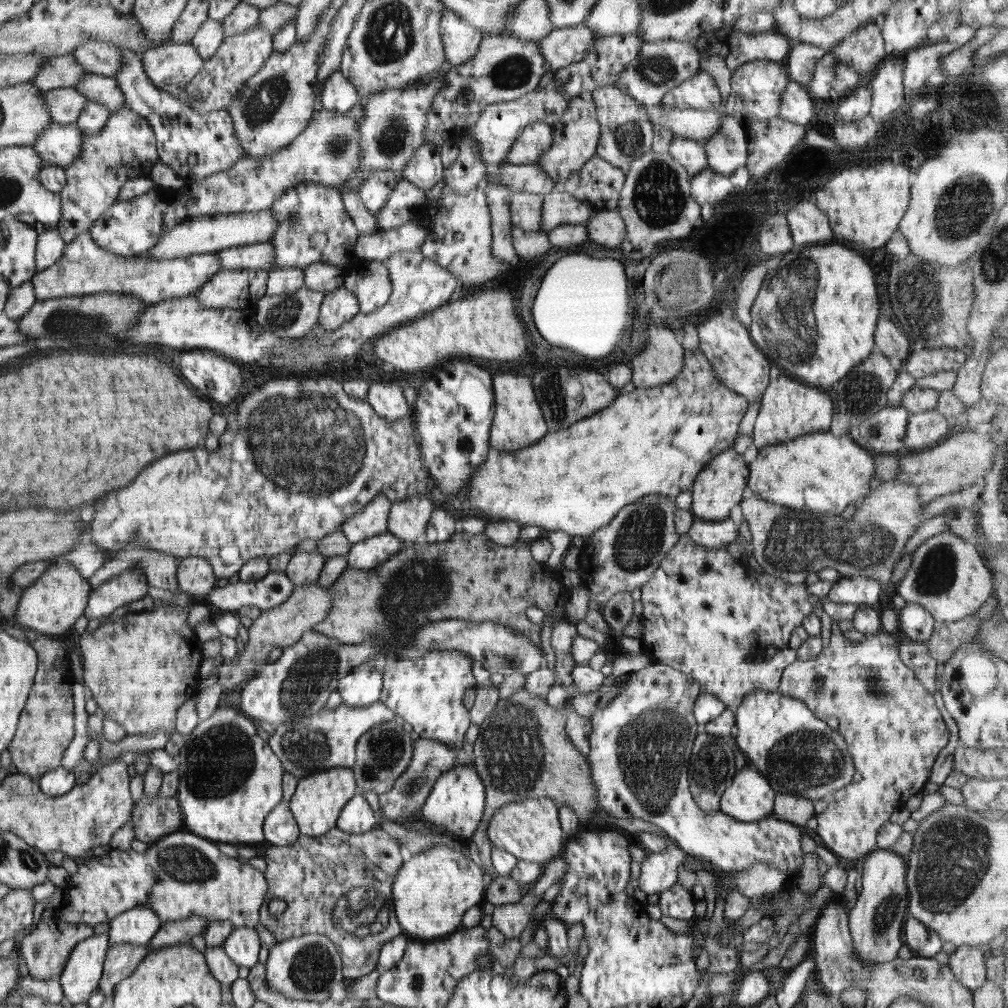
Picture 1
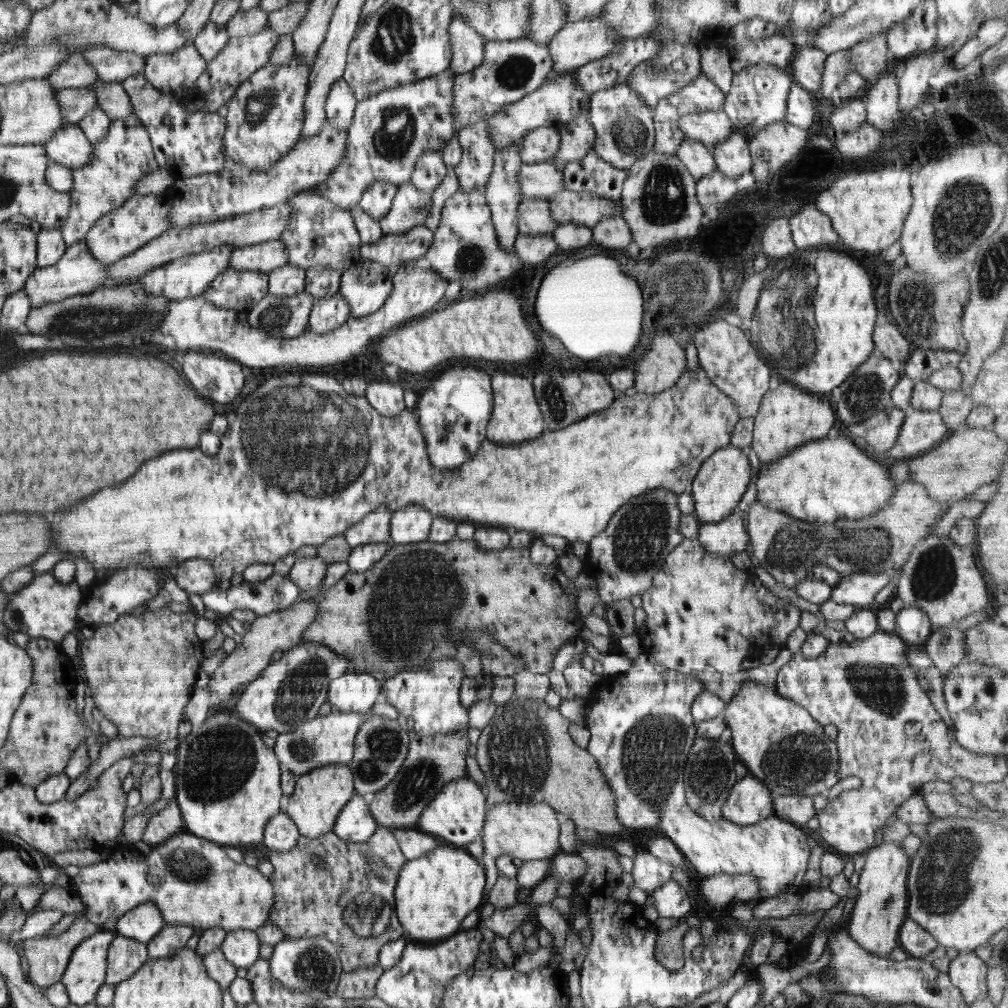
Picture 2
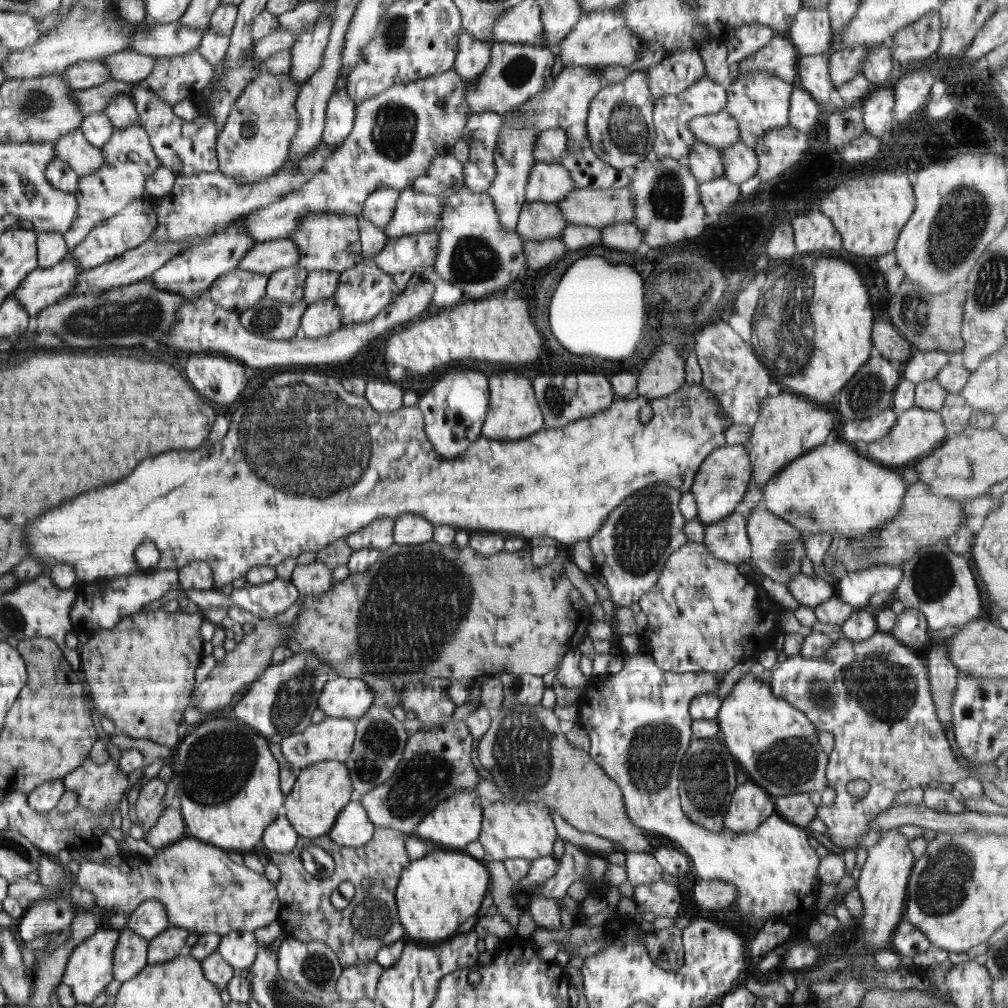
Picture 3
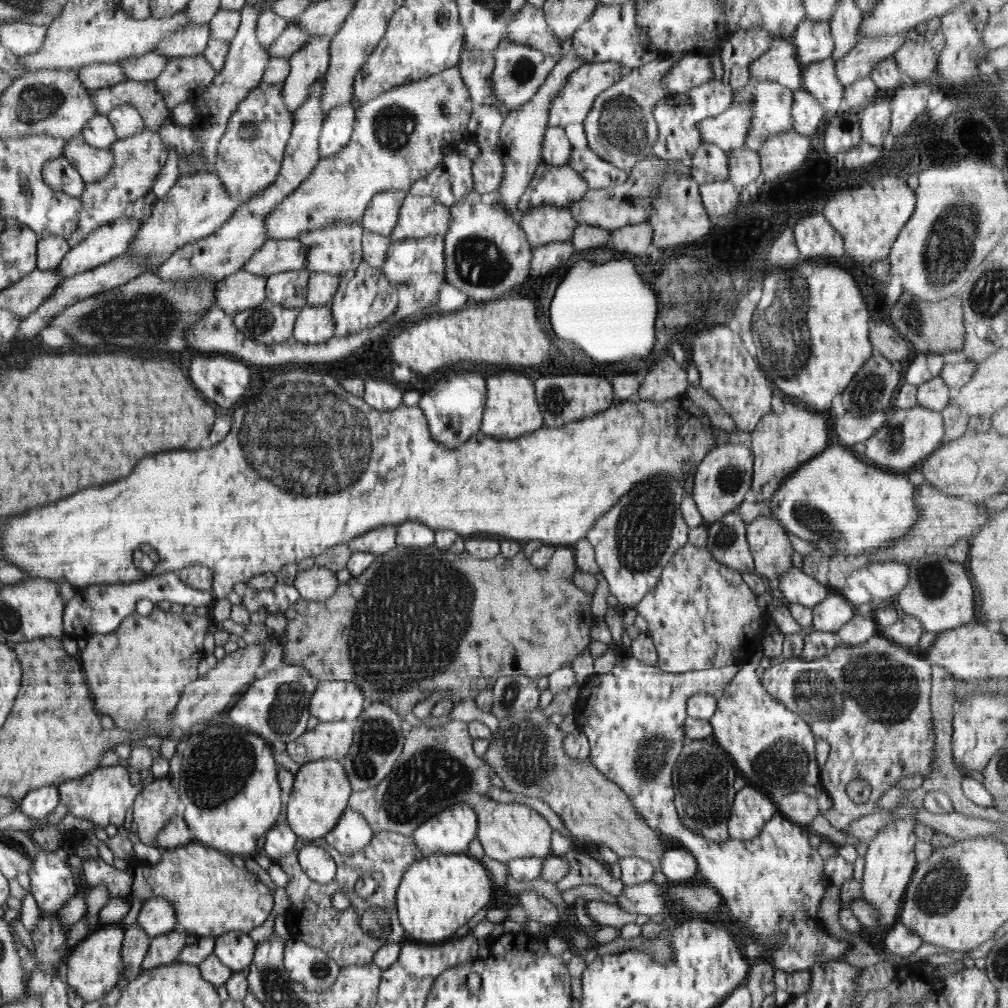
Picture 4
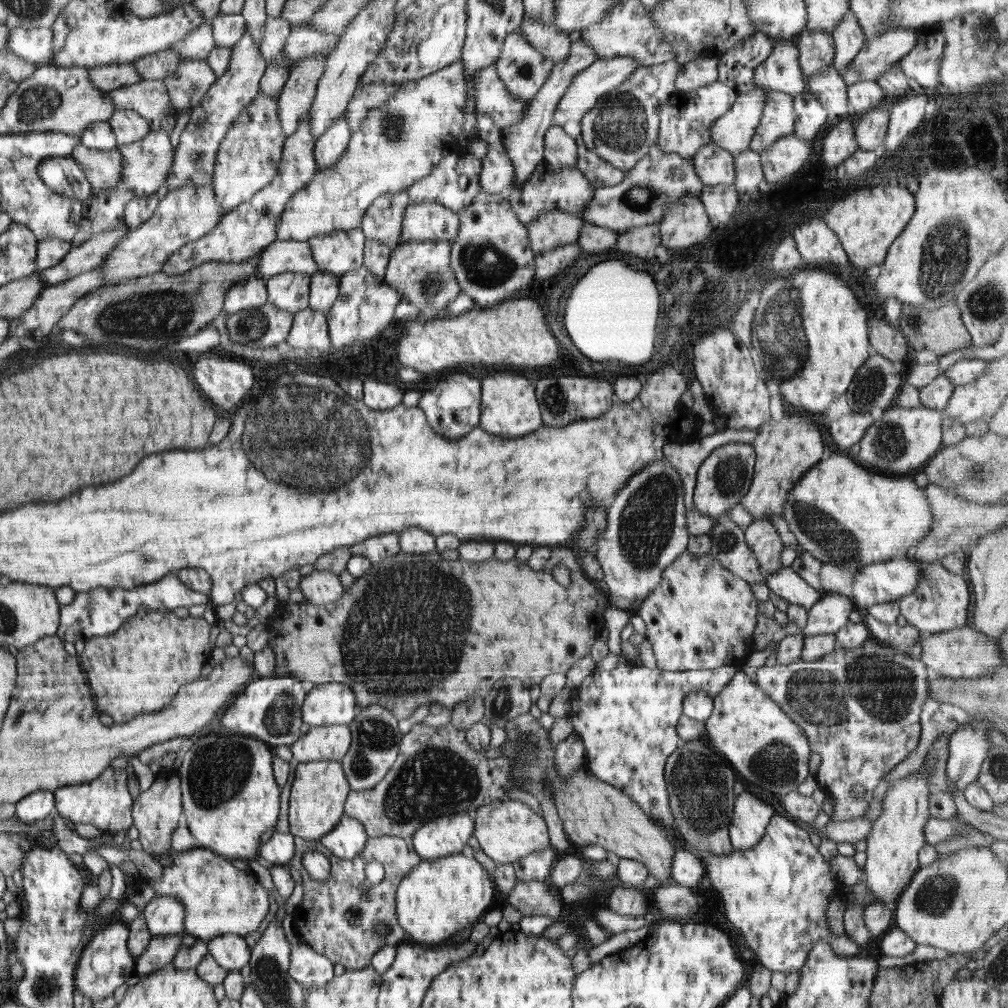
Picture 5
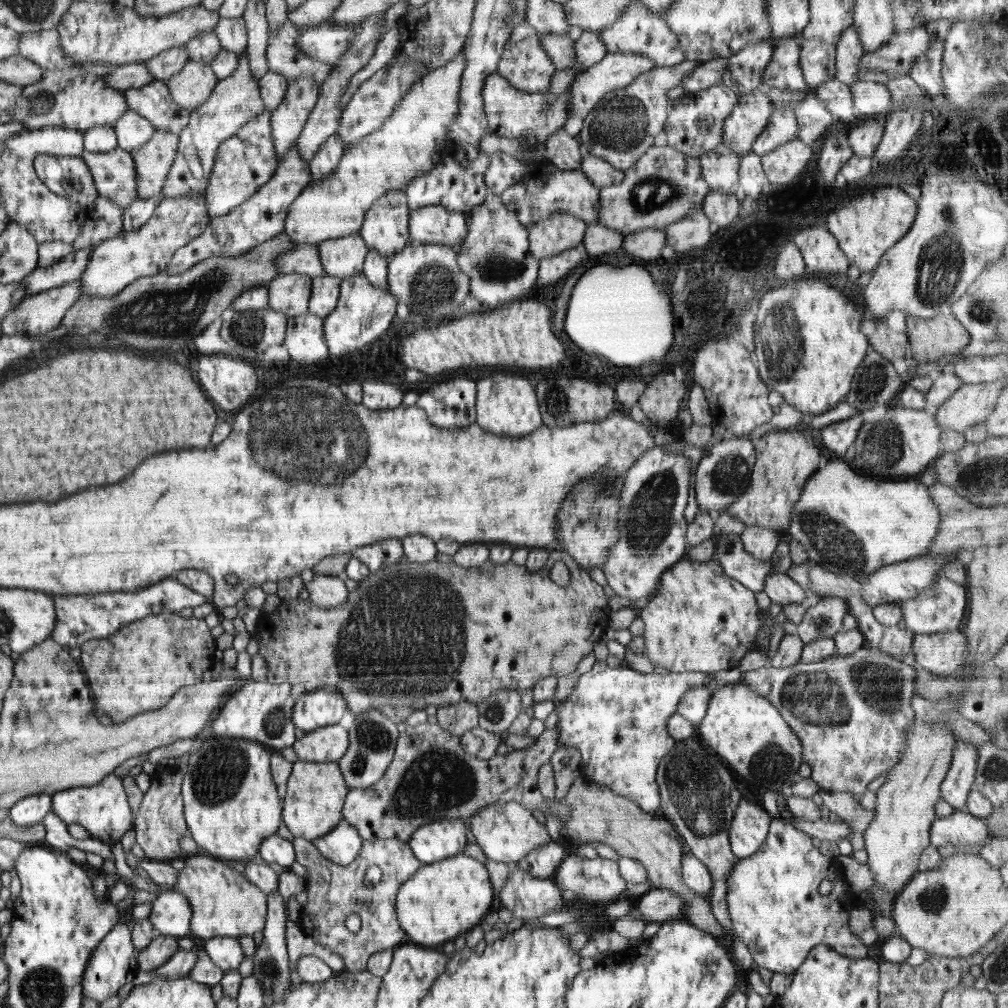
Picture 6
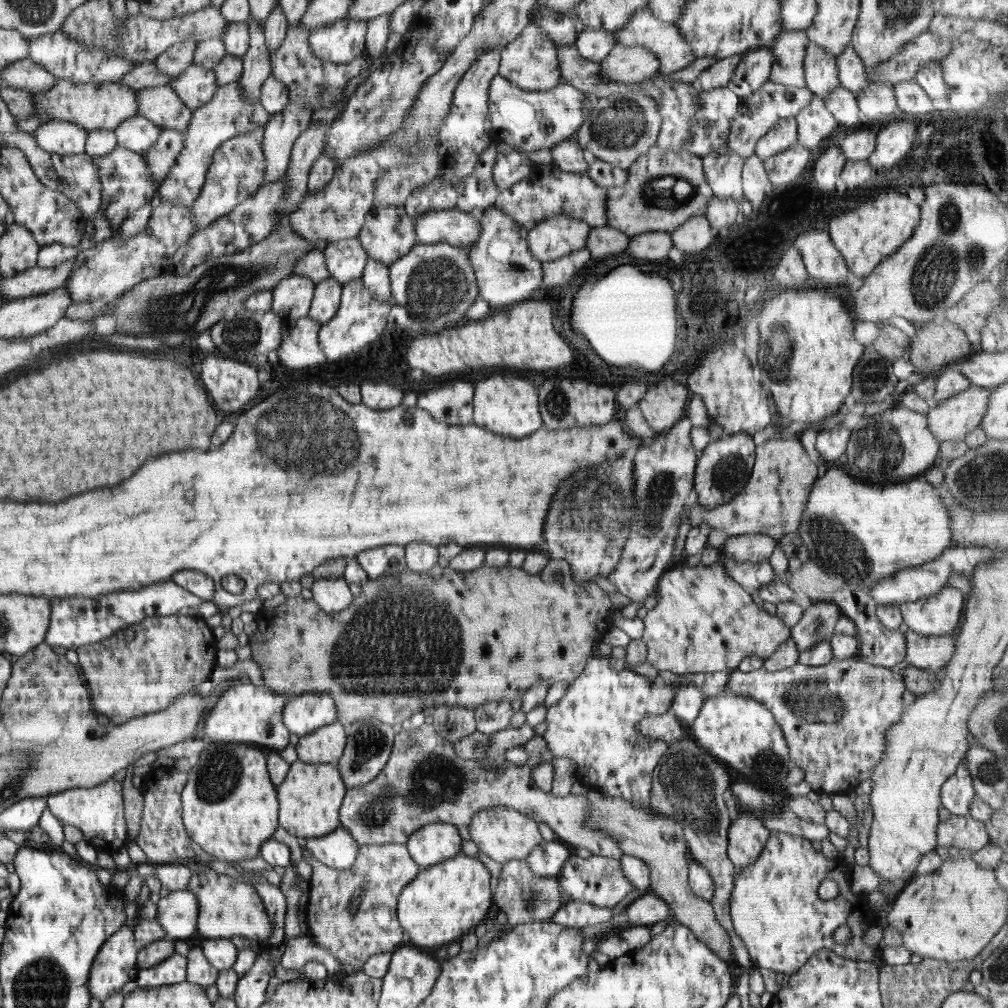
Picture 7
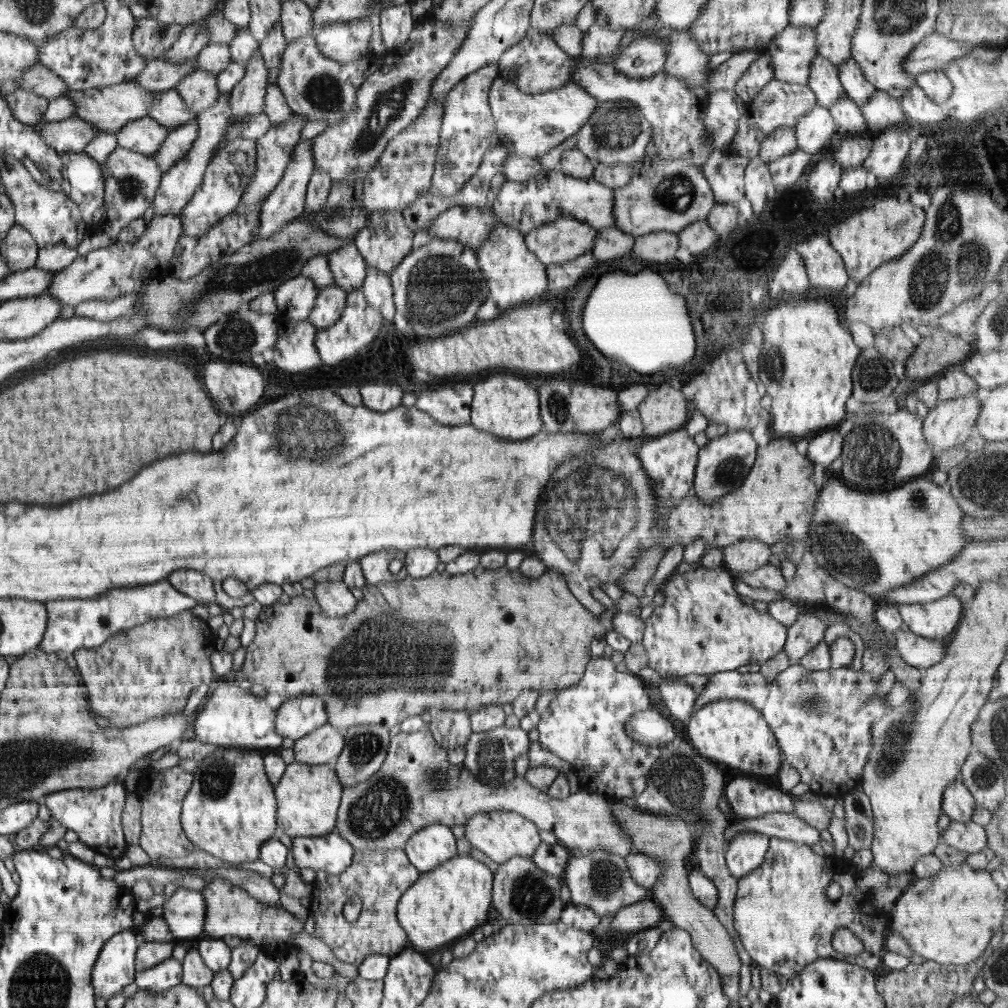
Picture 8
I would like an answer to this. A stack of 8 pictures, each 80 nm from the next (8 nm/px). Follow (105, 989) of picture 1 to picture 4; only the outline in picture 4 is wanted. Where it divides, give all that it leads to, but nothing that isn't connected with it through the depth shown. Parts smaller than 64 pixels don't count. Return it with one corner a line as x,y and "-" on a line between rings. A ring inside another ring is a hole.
136,922
125,928
125,940
121,948
125,962
124,980
135,980
141,973
141,964
149,949
151,939

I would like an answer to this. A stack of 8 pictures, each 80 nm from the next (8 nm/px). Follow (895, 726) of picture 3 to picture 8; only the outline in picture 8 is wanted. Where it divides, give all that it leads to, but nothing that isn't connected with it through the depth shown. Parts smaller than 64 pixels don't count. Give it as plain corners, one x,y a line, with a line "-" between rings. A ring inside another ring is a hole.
801,664
790,665
779,672
771,680
763,677
758,670
740,672
740,670
724,671
709,675
702,693
697,696
692,712
700,710
705,704
715,700
742,700
756,708
773,730
777,738
782,756
801,776
801,781
808,784
816,796
827,795
844,797
856,789
861,782
861,774
872,750
872,723
891,711
885,707
883,700
874,698
874,690
879,685
881,675
864,672
863,669
854,673
849,666
827,668
826,670
808,670

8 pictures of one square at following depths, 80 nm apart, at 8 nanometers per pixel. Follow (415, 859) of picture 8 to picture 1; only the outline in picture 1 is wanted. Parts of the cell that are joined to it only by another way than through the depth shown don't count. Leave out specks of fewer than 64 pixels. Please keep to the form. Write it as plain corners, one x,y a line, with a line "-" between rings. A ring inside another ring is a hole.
458,765
443,774
428,795
421,808
421,814
427,822
445,828
448,834
460,842
468,842
478,828
485,809
485,788
477,770
472,765

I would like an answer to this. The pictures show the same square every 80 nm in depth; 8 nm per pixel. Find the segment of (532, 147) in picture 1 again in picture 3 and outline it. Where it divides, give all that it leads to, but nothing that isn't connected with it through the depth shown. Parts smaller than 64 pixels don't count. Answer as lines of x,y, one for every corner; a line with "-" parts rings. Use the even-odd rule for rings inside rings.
563,128
539,131
533,155
535,162
556,164
562,161
567,152
568,136

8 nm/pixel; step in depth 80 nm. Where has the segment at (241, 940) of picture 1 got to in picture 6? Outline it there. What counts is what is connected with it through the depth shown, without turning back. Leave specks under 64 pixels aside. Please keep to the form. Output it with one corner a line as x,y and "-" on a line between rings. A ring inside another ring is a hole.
216,937
206,940
204,950
212,962
224,972
237,969
245,957
238,937

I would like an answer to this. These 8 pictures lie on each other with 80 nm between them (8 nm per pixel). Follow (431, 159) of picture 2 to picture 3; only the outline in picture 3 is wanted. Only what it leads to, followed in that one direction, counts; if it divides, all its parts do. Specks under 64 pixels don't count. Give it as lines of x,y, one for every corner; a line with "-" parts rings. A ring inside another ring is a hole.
436,155
426,174
414,180
412,189
424,194
440,196
449,186
455,185
462,189
464,185
464,163
454,155

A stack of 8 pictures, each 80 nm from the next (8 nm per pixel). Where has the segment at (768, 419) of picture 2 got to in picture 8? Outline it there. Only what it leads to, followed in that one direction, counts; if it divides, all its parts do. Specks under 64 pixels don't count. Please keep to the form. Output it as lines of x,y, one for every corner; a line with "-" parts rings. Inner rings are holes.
619,436
602,450
588,451
583,457
576,455
571,462
563,462
552,473
554,478
544,486
542,500
538,502
538,512
533,526
532,551
547,570
555,570
564,575
570,592
584,608
594,616
603,614
604,606
594,599
590,589
604,583
619,585
619,578
637,564
638,556
653,544
661,544
664,554
674,546
682,544
684,548
695,538
704,538
705,544
716,544
718,548
730,546
739,540
753,538
761,540
771,547
784,538
804,540
809,538
809,530
814,517
814,503
819,491
813,480
813,463
806,454
801,455
795,440
787,437
772,438
764,448
757,447
757,455
748,476
738,489
732,489
724,498
710,506
699,502
697,495
686,495
659,523
658,508
672,501
660,500
651,485
651,478
642,466
637,453
640,446
635,439

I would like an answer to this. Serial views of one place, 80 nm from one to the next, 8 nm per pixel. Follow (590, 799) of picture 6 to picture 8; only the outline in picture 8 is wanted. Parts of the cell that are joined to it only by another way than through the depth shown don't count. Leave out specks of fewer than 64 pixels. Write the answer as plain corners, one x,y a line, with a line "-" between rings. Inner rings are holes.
609,799
611,811
619,820
619,825
629,834
632,850
636,854
648,854
662,864
662,875
654,883
651,890
653,898
664,909
668,920
674,927
682,929
691,936
693,947
709,962
720,974
722,991
730,1000
739,1005
740,1000
740,966
737,948
734,939
727,929
716,919
714,912
704,907
692,895
689,886
689,871
685,864
686,856
693,851
695,835
703,830
702,822
686,823
672,815
654,815
650,812
638,810
623,800

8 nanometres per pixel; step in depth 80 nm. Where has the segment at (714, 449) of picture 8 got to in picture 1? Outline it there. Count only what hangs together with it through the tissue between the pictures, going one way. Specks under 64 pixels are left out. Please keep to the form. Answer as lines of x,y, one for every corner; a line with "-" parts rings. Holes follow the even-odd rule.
733,447
717,454
712,461
702,467
690,488
691,514
695,519
704,521
721,521
731,518
746,498
748,479
749,464
744,461
743,454
736,452

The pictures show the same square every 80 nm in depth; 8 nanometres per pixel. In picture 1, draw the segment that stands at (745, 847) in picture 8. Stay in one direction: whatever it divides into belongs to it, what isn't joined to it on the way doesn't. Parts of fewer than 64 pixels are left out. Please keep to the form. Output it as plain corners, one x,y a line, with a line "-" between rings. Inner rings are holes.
748,764
722,792
719,810
740,822
756,822
772,817
775,795
770,783

